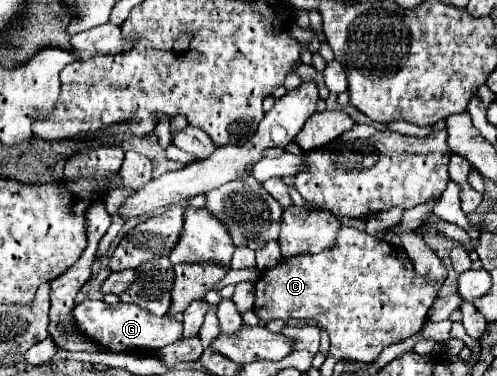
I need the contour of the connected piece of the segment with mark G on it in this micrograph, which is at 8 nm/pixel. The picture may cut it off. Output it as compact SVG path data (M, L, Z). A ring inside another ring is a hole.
M85 300L75 306L77 326L87 332L95 342L107 346L111 352L133 352L133 350L155 350L167 344L173 344L183 338L183 324L175 318L155 316L149 310L135 304L107 304L97 300Z

